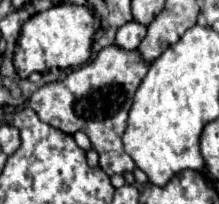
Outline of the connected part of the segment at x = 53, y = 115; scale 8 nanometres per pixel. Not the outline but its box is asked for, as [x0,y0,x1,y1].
[28,44,148,174]

